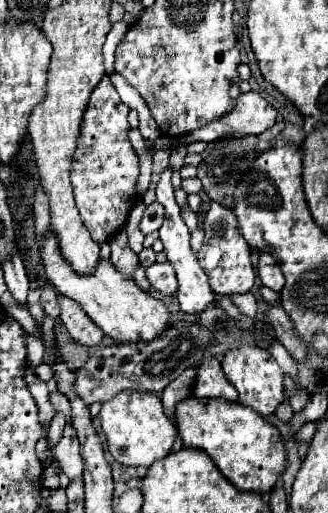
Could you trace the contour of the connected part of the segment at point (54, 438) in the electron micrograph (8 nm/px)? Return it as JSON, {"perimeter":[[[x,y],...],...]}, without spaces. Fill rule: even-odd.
{"perimeter":[[[57,413],[55,419],[53,419],[53,423],[51,423],[51,431],[49,431],[49,439],[51,439],[51,445],[53,445],[53,447],[59,443],[65,423],[67,423],[67,417],[65,417],[63,413]]]}

